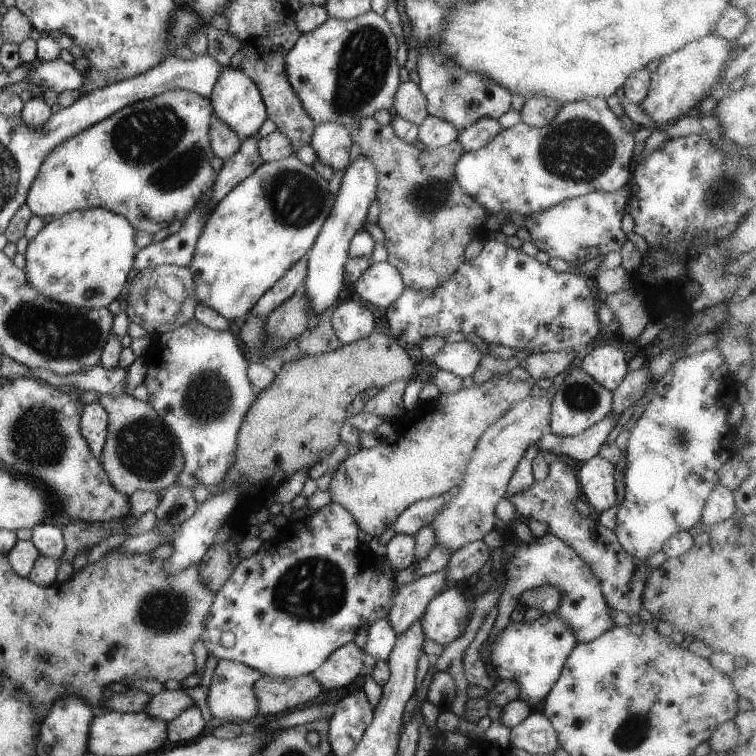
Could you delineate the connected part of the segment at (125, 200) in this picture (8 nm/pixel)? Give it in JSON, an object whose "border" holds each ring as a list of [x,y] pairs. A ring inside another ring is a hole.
{"border":[[[184,89],[168,90],[116,110],[94,126],[68,138],[48,154],[30,187],[26,205],[41,219],[60,218],[74,210],[104,208],[124,216],[136,232],[153,235],[168,228],[173,221],[184,222],[196,200],[212,190],[218,176],[211,165],[215,154],[208,134],[212,111],[209,98]]]}

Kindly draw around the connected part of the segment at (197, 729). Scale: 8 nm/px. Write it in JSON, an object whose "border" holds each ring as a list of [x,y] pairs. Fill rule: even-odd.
{"border":[[[194,703],[168,723],[168,740],[174,744],[192,742],[202,735],[206,720],[202,710]]]}

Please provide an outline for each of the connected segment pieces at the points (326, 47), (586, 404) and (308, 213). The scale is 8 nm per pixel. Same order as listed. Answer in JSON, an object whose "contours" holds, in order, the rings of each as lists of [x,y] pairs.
{"contours":[[[[374,11],[361,14],[352,20],[330,18],[312,32],[301,34],[296,44],[288,51],[285,58],[286,78],[292,84],[296,96],[300,98],[306,114],[315,124],[336,122],[347,127],[355,120],[372,118],[376,112],[388,112],[393,108],[397,90],[402,82],[396,62],[398,38],[392,32],[390,24]]],[[[569,368],[564,373],[564,380],[551,394],[550,422],[548,430],[552,434],[563,436],[578,436],[590,426],[598,424],[612,409],[613,391],[604,388],[582,368]]],[[[294,155],[258,166],[226,198],[222,198],[222,202],[209,214],[196,242],[189,269],[196,282],[198,302],[206,304],[228,320],[250,314],[266,291],[313,247],[320,229],[330,216],[335,197],[330,193],[328,180],[324,180],[314,167],[307,166]]]]}

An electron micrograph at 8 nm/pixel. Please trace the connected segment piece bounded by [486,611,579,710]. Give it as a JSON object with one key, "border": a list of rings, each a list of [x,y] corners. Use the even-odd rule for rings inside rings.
{"border":[[[552,611],[541,614],[532,622],[524,619],[508,622],[508,626],[496,634],[496,640],[490,644],[486,658],[492,664],[492,672],[498,676],[498,680],[514,680],[520,688],[519,699],[535,710],[556,684],[568,655],[578,643],[574,630],[556,611]]]}

